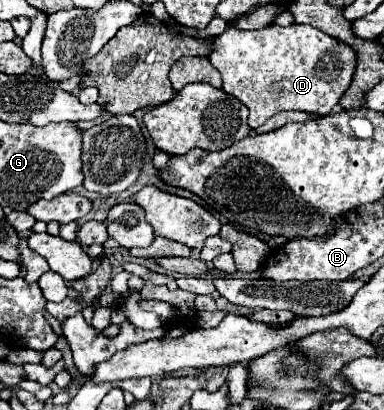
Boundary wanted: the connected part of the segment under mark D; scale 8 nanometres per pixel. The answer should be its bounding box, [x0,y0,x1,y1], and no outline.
[209,23,357,129]

